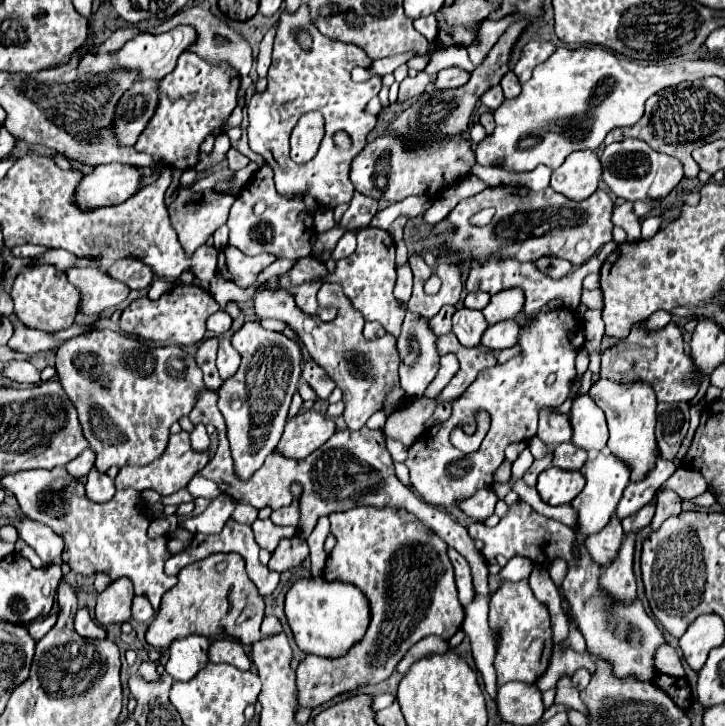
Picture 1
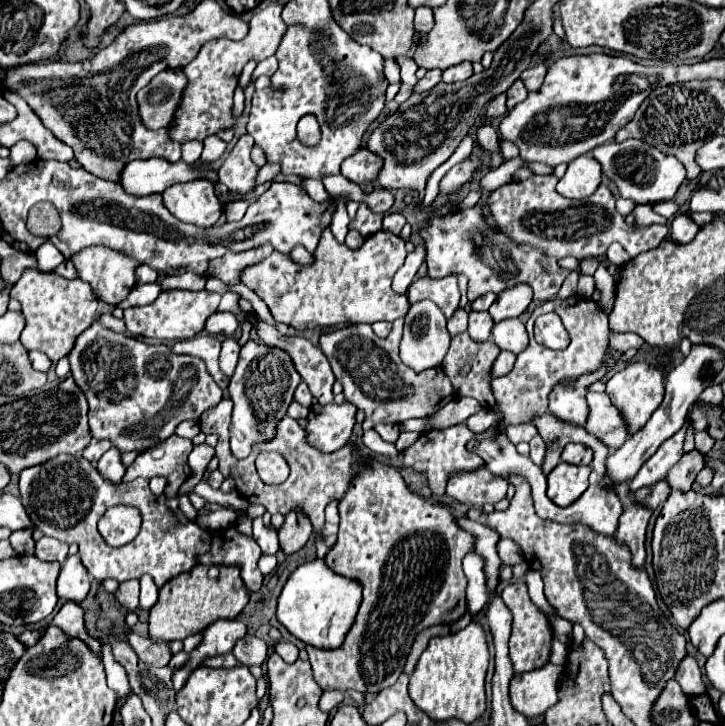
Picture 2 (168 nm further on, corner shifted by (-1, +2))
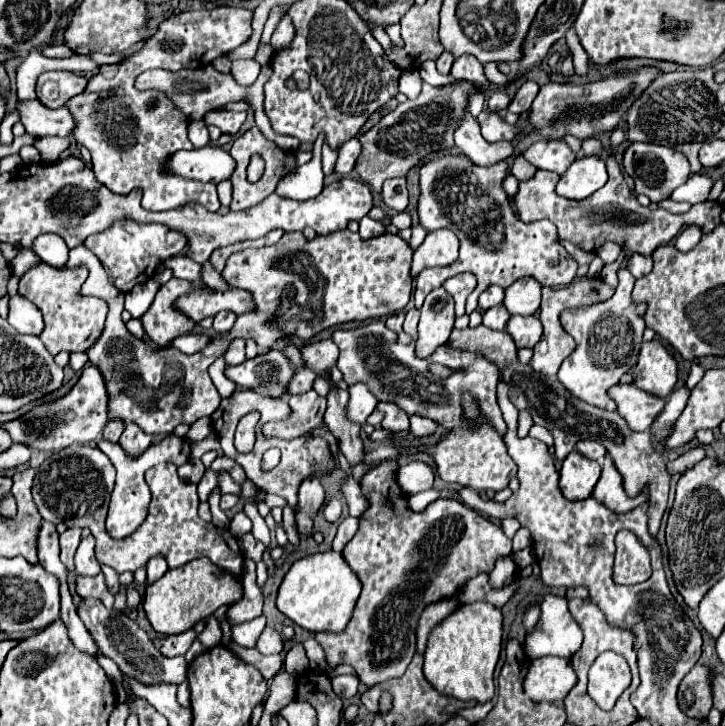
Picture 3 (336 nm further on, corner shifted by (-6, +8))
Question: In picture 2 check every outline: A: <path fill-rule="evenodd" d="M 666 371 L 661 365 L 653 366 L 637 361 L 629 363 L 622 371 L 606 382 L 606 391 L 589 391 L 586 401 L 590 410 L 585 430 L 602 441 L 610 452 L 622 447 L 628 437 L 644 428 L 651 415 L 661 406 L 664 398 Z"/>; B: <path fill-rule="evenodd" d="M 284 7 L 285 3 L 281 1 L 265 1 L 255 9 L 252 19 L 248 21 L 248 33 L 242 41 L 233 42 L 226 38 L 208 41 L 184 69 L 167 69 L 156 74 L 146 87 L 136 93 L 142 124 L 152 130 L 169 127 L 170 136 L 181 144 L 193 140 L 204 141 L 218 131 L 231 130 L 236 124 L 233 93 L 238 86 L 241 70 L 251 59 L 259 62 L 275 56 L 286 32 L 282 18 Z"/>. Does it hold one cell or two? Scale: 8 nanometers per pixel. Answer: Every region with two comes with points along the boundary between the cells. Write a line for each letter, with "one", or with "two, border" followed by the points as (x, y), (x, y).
A: two, border (605, 392), (620, 411), (629, 436)
B: two, border (182, 69), (187, 84), (169, 126)

